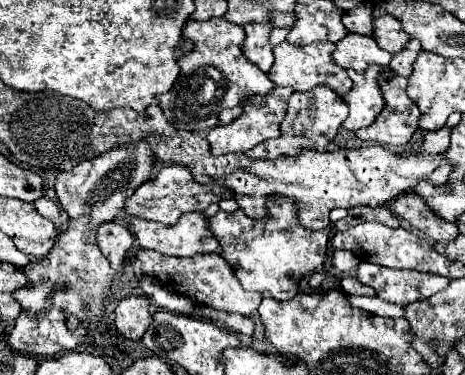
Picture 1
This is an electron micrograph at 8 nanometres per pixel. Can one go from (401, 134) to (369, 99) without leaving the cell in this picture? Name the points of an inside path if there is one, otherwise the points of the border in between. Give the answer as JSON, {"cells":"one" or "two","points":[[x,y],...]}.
{"cells":"two","points":[[355,132],[370,127],[377,118],[377,115],[383,110],[385,100],[380,94],[380,87],[378,86],[380,77]]}

